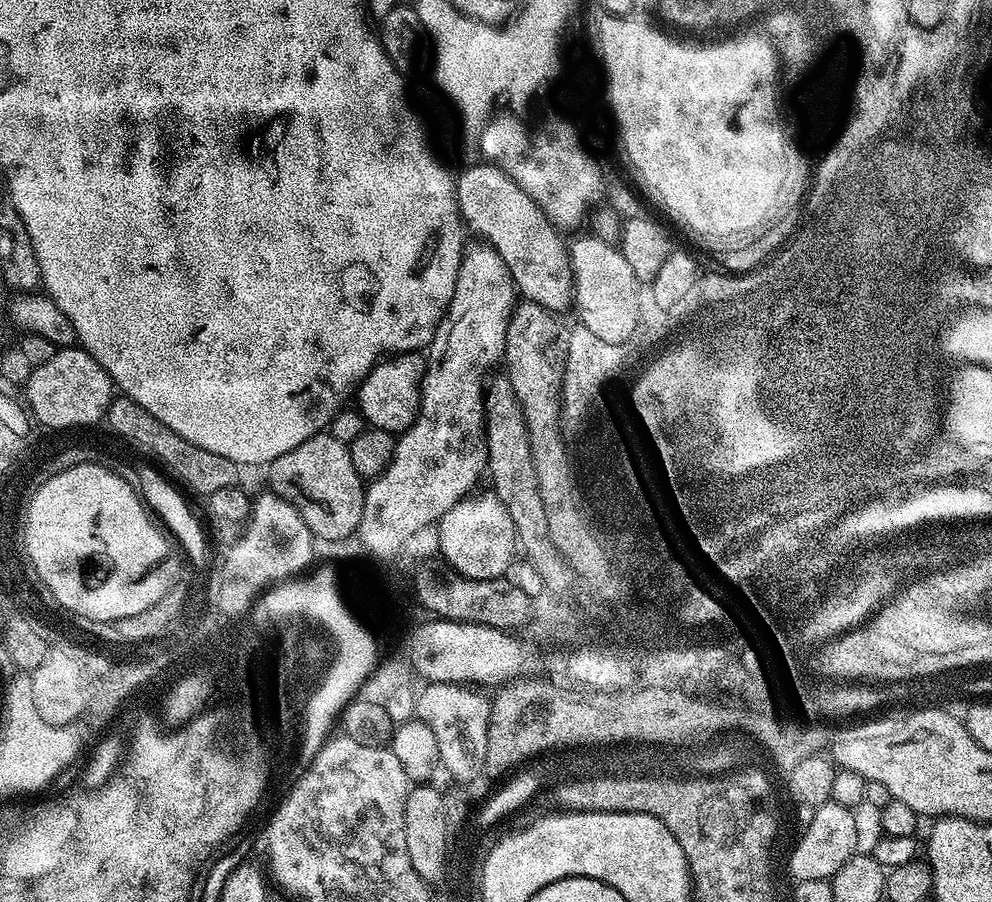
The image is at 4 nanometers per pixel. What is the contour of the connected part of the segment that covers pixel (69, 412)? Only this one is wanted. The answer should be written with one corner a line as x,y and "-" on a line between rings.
60,346
57,347
54,358
50,362
42,362
42,366
32,368
28,376
28,392
26,388
26,403
32,414
39,414
40,418
36,421
37,425
44,428
54,428
53,430
65,430
70,424
85,424
88,422
91,426
98,425
108,415
108,408
112,405
114,399
114,385
106,370
89,352
85,352
79,346

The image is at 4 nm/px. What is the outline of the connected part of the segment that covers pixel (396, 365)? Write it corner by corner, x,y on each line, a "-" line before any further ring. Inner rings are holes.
419,351
393,354
370,369
360,384
358,411
373,428
393,434
405,432
420,413
420,384
424,380
426,360

